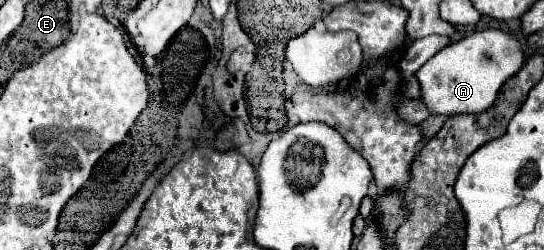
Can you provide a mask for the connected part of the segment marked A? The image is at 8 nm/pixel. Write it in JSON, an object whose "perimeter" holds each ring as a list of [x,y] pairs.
{"perimeter":[[[479,30],[465,36],[461,42],[445,46],[433,58],[429,58],[421,70],[417,72],[417,80],[421,84],[421,102],[433,116],[457,116],[457,114],[479,114],[487,110],[495,98],[499,88],[507,78],[511,78],[521,66],[525,58],[521,46],[515,38],[501,30]]]}

